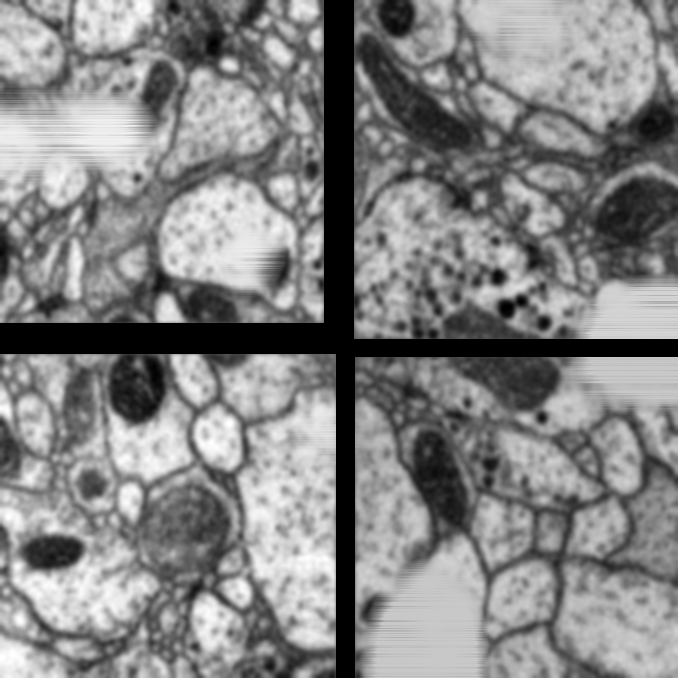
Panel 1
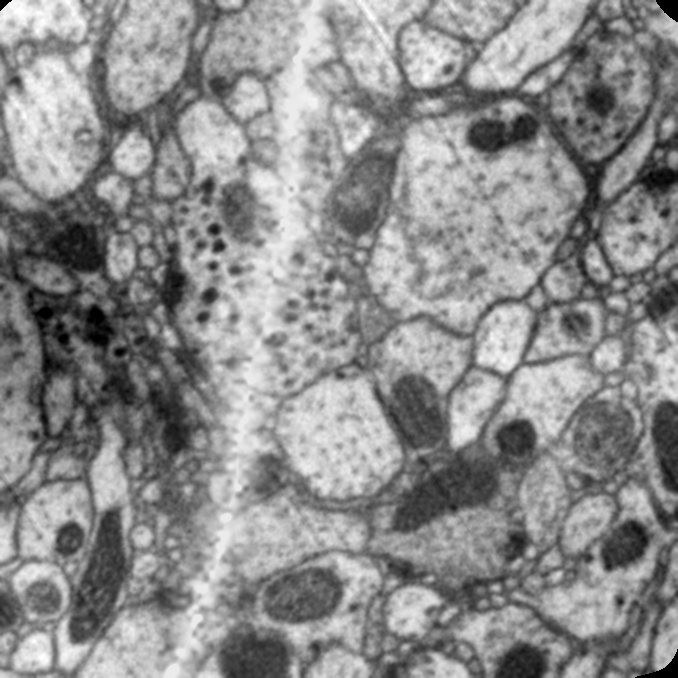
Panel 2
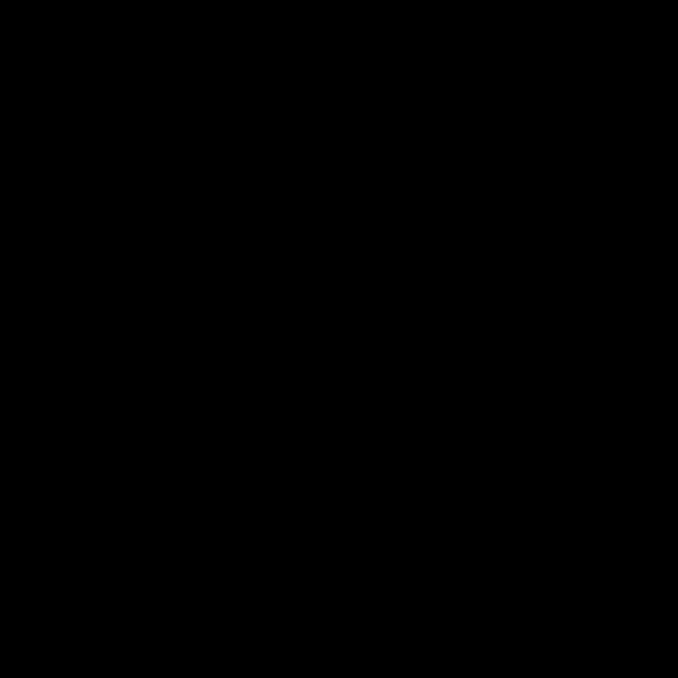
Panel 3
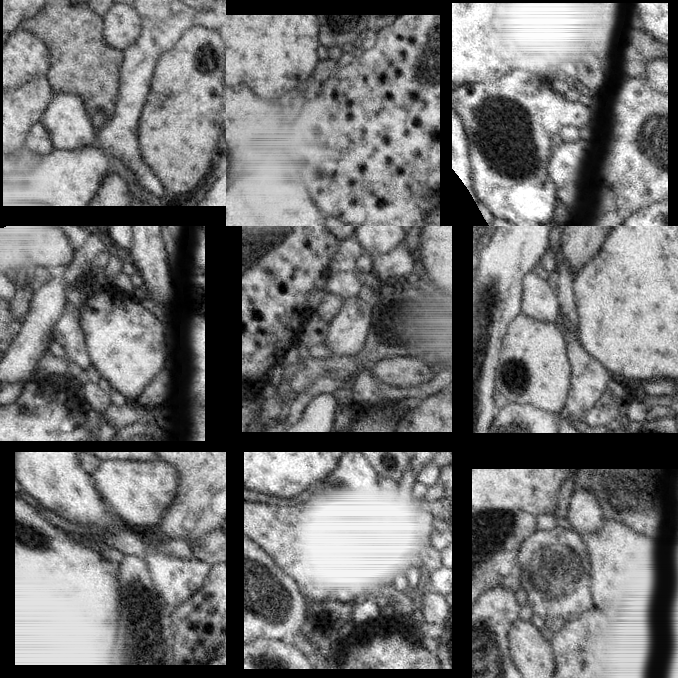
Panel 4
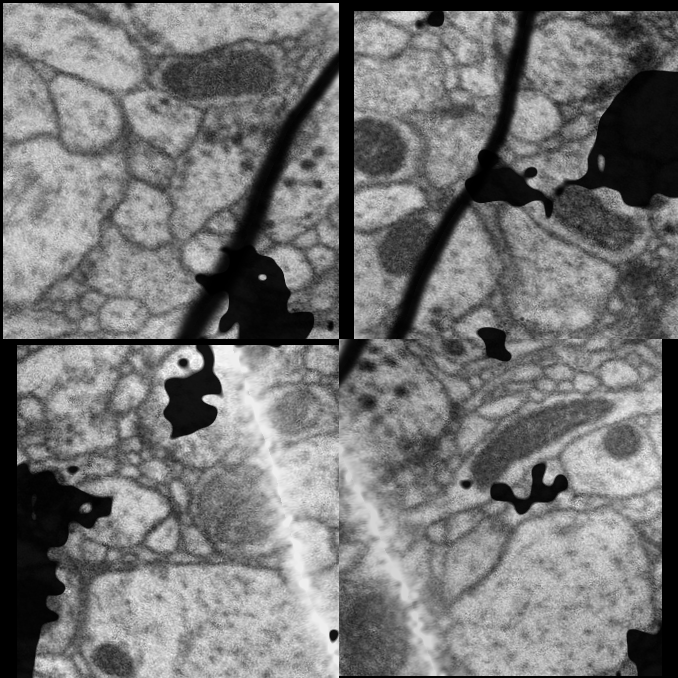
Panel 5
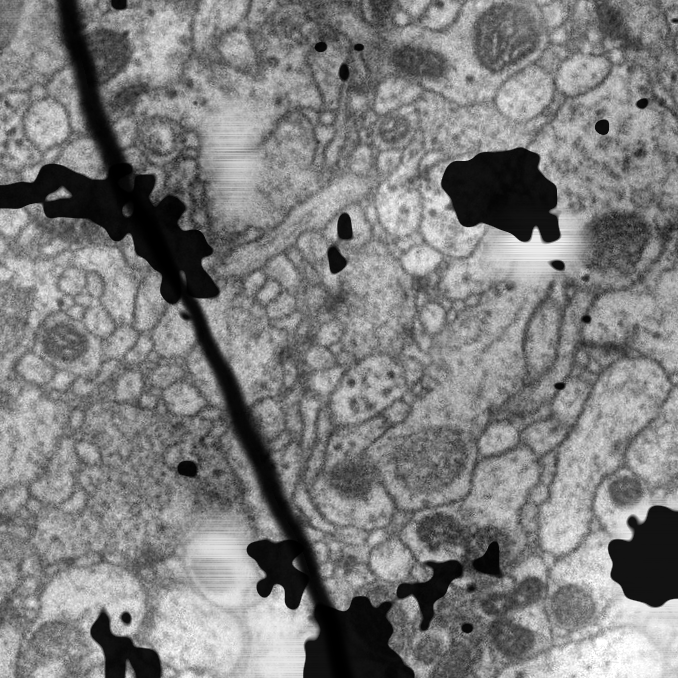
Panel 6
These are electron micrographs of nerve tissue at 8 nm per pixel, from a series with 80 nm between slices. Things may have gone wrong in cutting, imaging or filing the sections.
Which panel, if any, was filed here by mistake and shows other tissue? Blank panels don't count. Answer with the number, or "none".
6

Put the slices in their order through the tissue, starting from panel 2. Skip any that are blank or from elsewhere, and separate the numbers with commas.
2, 4, 5, 1

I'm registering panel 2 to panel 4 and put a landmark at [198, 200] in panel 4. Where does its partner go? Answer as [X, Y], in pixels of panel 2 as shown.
[96, 113]

